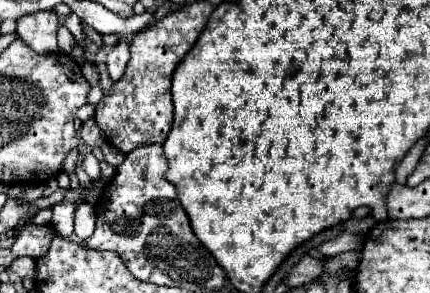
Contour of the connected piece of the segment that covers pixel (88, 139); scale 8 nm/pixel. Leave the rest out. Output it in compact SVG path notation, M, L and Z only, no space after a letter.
M89 117L89 119L83 123L83 127L81 127L81 139L83 139L89 147L95 147L95 145L101 147L101 145L105 143L103 133L101 133L95 117Z

